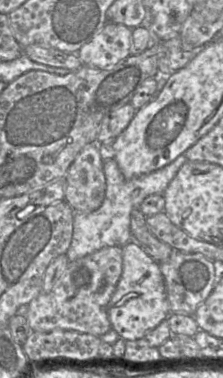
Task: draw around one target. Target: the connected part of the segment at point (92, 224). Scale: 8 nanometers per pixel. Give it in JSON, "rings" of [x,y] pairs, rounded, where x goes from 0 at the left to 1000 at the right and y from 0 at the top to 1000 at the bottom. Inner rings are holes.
{"rings":[[[807,410],[780,426],[709,450],[570,476],[511,421],[466,423],[471,524],[453,545],[413,561],[336,561],[323,635],[291,672],[305,688],[345,688],[484,651],[547,653],[592,638],[583,608],[592,561],[623,556],[632,537],[668,516],[726,513],[834,426],[843,426],[834,413]]]}

